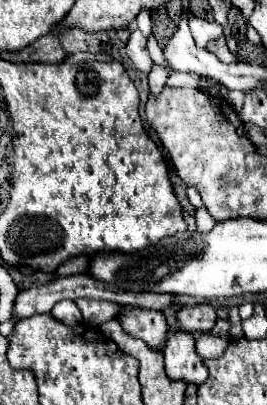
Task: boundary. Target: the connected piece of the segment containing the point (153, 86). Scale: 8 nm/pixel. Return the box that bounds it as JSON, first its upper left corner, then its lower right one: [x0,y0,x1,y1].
[149,66,167,96]

